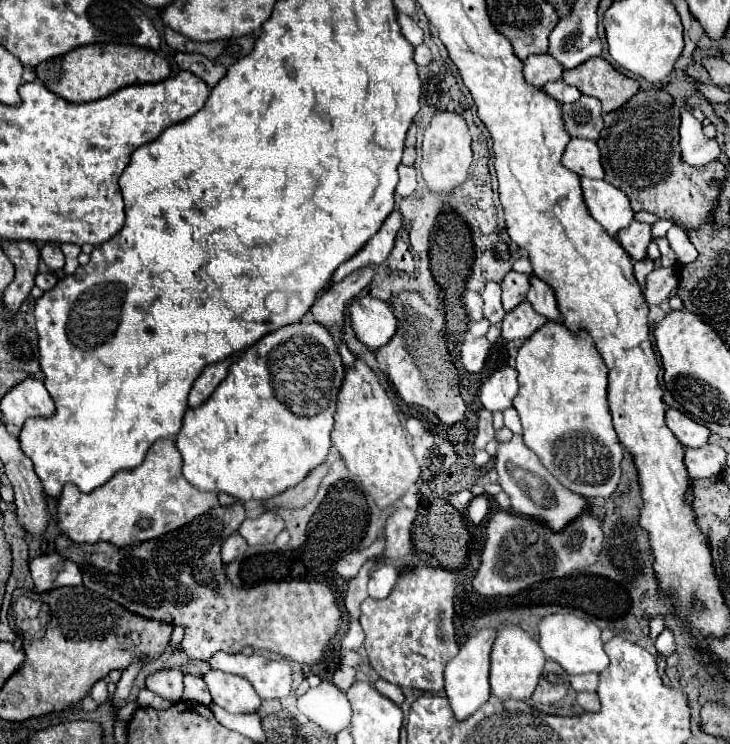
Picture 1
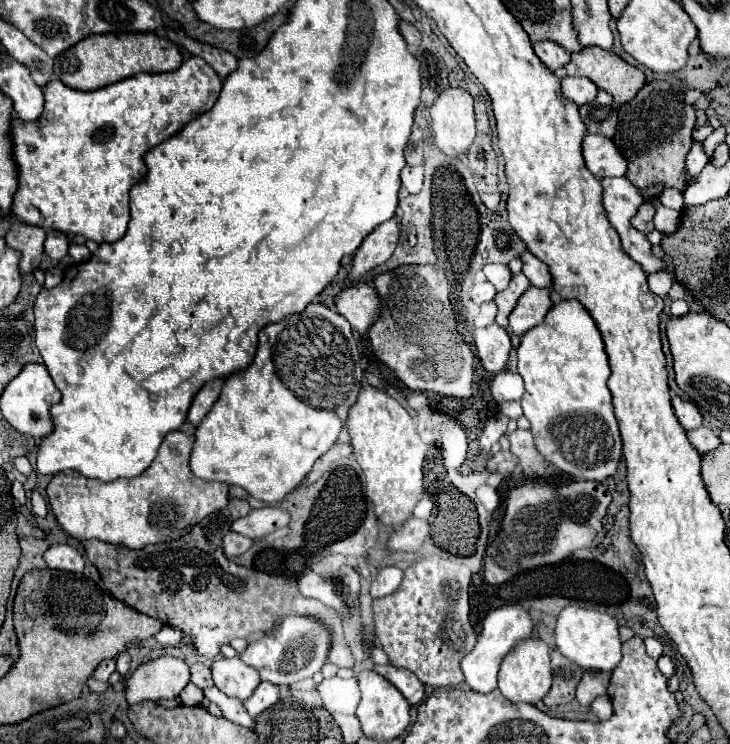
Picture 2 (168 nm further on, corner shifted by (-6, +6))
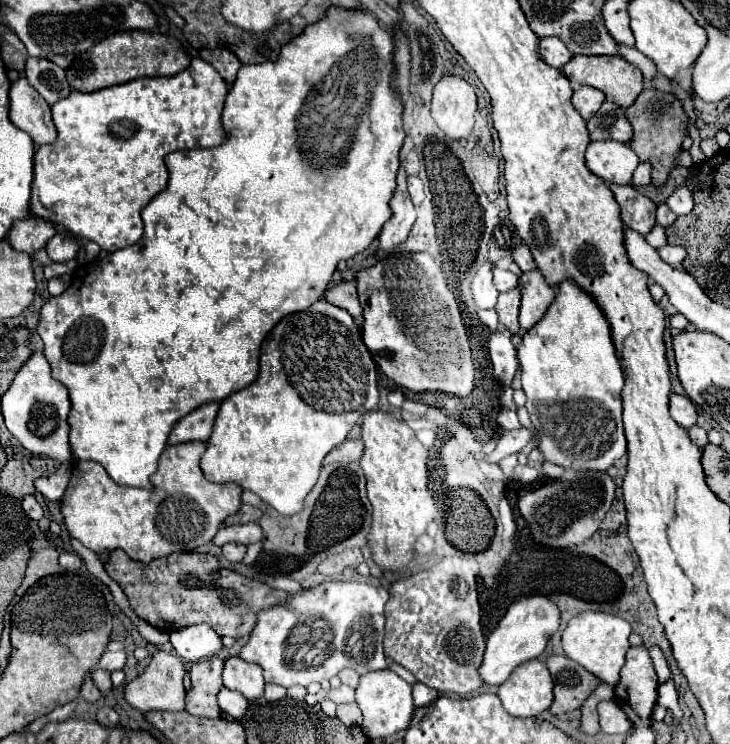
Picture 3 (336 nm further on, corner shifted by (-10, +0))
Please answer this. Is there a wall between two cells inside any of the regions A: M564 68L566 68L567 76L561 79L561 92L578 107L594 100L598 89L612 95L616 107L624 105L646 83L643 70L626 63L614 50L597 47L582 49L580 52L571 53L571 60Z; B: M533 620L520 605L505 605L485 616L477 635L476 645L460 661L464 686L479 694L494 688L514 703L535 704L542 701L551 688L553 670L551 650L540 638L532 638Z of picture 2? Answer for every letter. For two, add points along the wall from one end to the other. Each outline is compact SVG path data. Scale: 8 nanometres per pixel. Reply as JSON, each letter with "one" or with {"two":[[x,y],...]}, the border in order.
{"A":{"two":[[567,76],[587,77],[598,88]]},"B":{"two":[[529,637],[519,640],[502,659],[496,676],[497,686]]}}

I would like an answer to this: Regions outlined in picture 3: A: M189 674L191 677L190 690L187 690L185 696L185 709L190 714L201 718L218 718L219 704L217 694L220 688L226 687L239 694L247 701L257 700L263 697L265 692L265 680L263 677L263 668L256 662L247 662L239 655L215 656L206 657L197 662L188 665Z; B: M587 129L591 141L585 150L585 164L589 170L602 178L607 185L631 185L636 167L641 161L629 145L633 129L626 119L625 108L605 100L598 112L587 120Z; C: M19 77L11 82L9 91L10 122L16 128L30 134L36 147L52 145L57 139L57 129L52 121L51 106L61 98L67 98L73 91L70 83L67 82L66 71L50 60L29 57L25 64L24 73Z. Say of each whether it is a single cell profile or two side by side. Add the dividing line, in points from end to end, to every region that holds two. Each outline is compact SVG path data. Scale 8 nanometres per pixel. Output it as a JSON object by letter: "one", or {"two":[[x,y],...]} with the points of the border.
{"A":{"two":[[224,656],[222,668],[223,686]]},"B":{"two":[[591,141],[616,139],[628,143]]},"C":{"two":[[22,75],[35,91],[50,107]]}}

